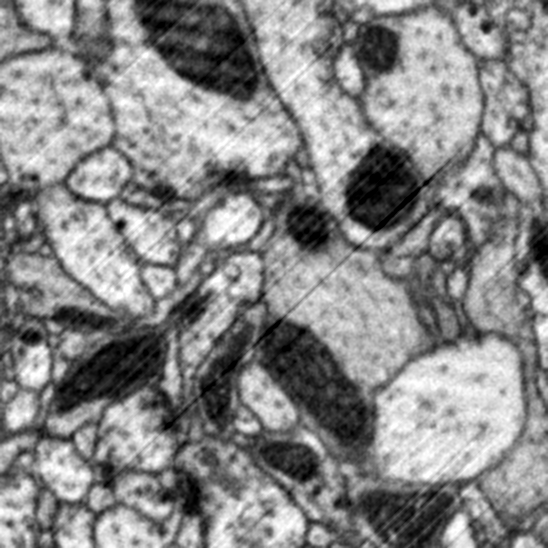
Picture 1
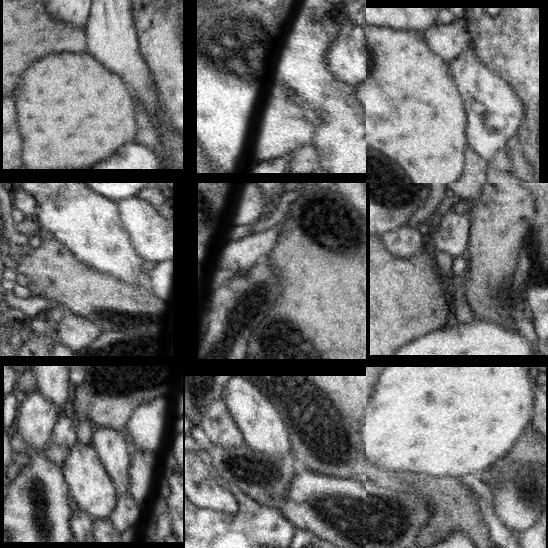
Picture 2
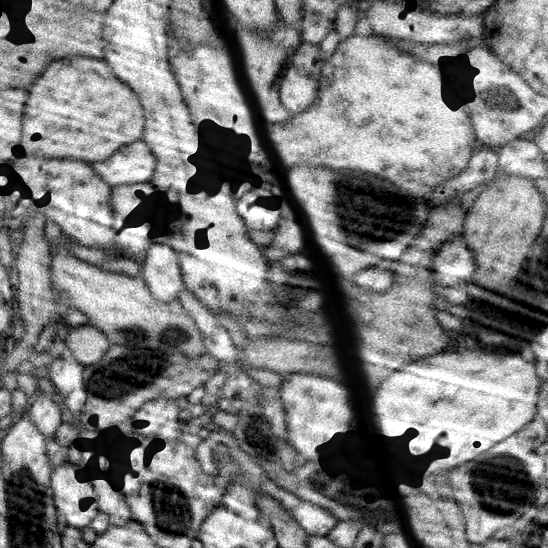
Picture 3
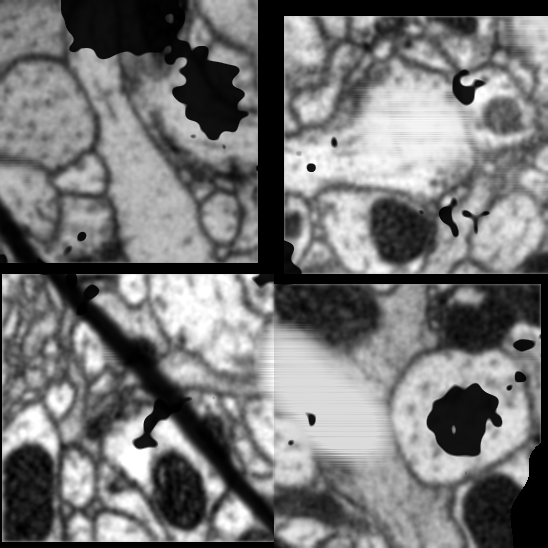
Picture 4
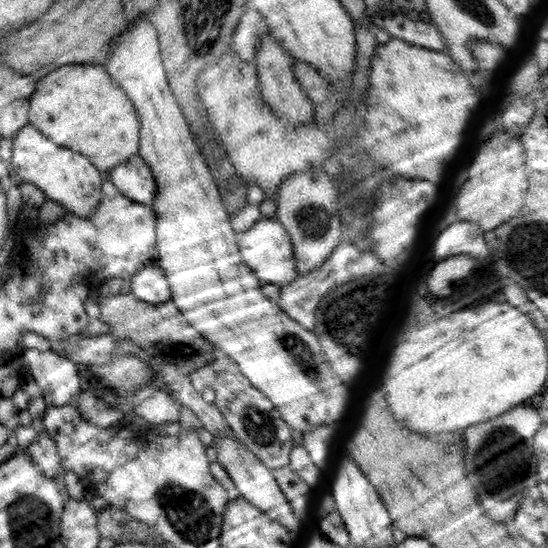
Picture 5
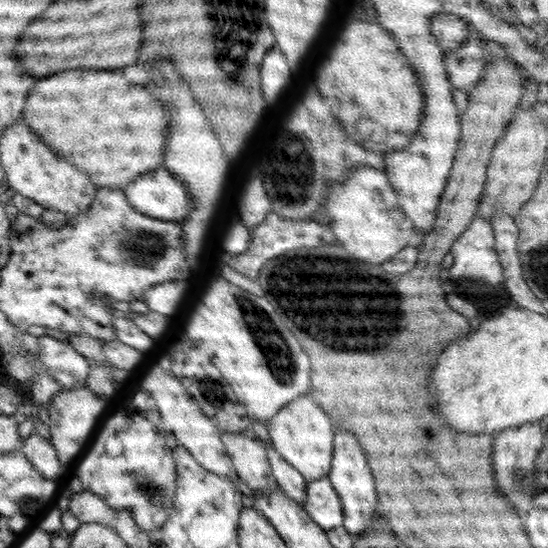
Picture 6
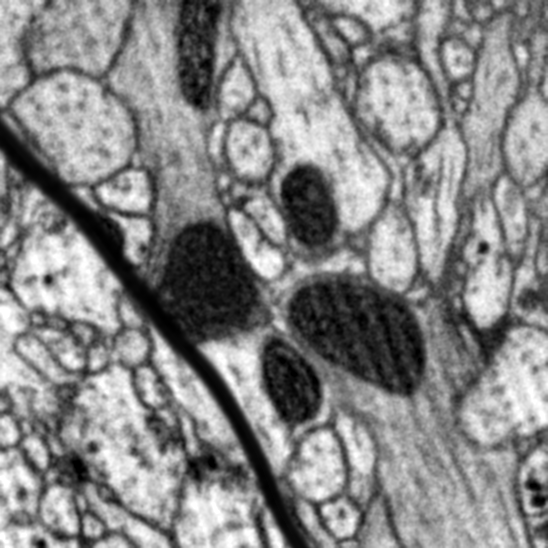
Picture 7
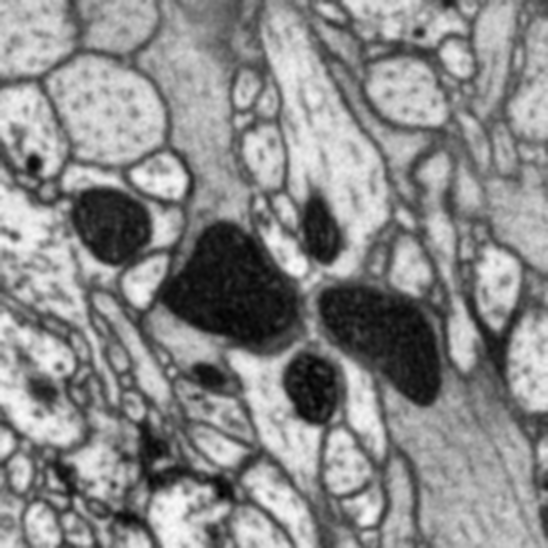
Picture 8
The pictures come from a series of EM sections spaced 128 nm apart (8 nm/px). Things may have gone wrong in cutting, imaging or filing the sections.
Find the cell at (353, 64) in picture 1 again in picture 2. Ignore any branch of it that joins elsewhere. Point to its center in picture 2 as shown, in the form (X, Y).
(349, 66)

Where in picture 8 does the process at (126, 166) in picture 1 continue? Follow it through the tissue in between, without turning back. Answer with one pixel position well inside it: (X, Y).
(162, 175)

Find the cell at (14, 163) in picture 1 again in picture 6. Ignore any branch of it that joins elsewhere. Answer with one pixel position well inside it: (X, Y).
(86, 116)

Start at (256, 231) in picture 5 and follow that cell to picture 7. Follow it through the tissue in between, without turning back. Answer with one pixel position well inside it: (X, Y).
(267, 261)

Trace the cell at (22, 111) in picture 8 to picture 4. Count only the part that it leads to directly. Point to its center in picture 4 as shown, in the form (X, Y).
(19, 196)

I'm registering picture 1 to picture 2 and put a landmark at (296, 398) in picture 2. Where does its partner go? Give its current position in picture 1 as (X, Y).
(319, 390)

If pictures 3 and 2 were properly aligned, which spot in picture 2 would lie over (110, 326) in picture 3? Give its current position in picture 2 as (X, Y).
(104, 315)

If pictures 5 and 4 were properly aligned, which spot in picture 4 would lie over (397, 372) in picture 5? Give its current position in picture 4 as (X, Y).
(415, 407)

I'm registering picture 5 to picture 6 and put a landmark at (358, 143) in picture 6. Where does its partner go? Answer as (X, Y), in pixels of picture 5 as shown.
(422, 172)

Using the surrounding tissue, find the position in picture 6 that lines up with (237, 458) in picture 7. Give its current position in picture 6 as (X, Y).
(207, 450)

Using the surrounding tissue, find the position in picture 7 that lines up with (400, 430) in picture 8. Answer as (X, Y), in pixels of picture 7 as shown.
(388, 439)

